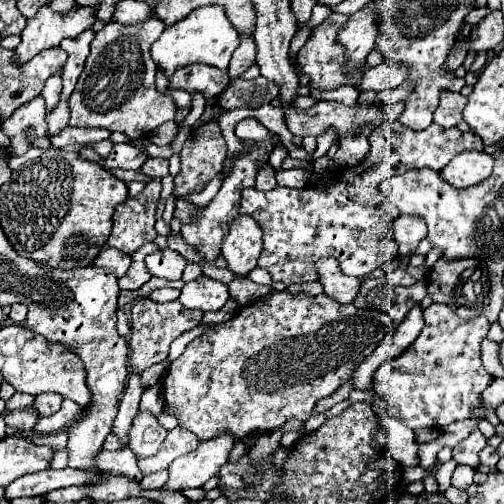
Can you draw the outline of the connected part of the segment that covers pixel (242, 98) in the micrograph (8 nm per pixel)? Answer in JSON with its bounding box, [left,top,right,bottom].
[217,76,279,109]

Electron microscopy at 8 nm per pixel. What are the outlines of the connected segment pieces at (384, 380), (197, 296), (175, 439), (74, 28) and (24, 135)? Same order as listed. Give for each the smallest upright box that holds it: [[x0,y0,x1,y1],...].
[[373,303,493,429],[179,275,229,311],[139,427,199,475],[13,5,97,65],[1,97,45,157]]

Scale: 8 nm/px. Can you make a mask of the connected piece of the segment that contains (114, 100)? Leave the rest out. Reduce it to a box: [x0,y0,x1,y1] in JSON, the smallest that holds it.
[69,17,177,139]

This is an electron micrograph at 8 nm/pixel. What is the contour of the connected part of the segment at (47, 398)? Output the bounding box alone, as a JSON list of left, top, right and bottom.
[33,393,63,417]

